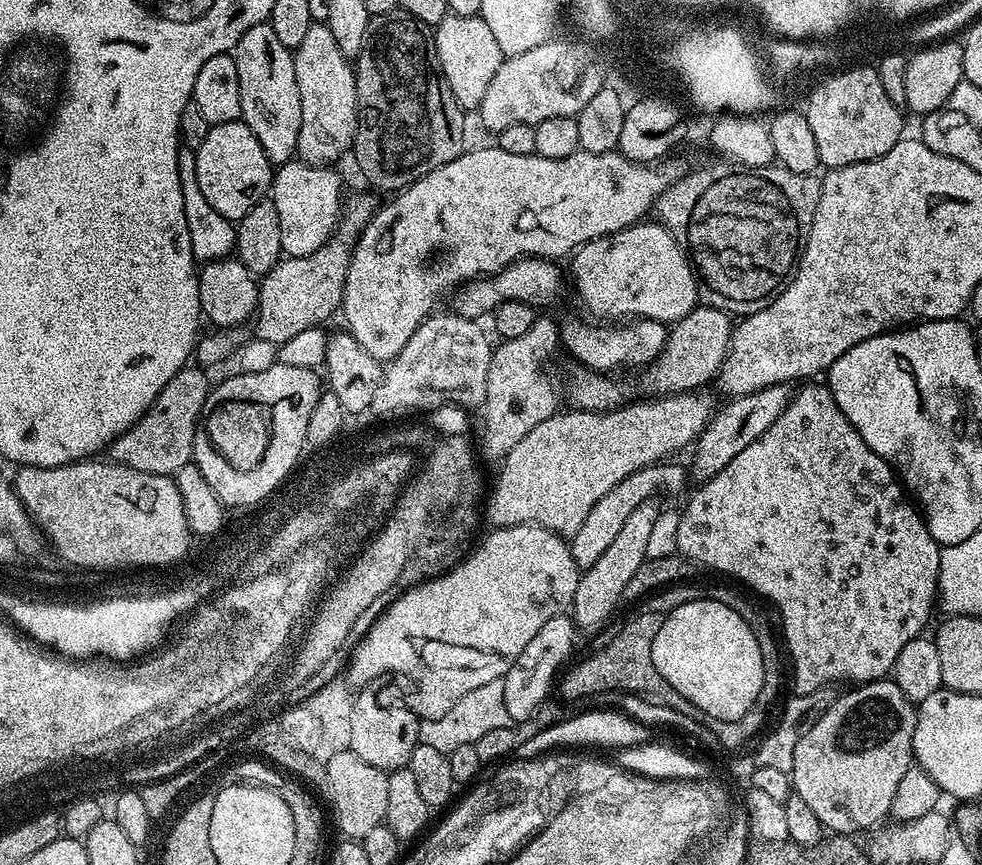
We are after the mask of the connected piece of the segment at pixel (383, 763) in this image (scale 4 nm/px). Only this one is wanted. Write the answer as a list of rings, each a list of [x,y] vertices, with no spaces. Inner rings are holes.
[[[360,690],[356,696],[356,701],[352,704],[352,709],[348,712],[346,723],[349,726],[349,732],[346,735],[347,747],[354,754],[358,754],[358,758],[362,758],[362,762],[370,762],[370,766],[378,766],[378,770],[383,772],[393,772],[399,768],[408,767],[410,762],[410,754],[414,754],[416,745],[420,743],[420,720],[410,709],[404,704],[391,704],[388,700],[383,700],[380,696],[368,692],[372,690]]]

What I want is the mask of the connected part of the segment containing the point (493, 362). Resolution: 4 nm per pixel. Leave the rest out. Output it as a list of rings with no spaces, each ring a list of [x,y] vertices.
[[[543,314],[537,315],[534,326],[530,326],[530,330],[526,330],[526,334],[521,334],[519,338],[510,338],[509,340],[500,340],[492,349],[492,357],[490,358],[490,370],[486,374],[486,398],[482,405],[482,413],[484,412],[484,433],[478,436],[478,448],[485,460],[503,461],[506,454],[510,454],[510,450],[514,450],[514,446],[518,446],[518,442],[522,442],[522,438],[526,438],[526,434],[530,434],[530,430],[534,430],[534,426],[538,426],[538,422],[546,422],[546,418],[556,415],[562,408],[562,396],[556,393],[556,384],[552,381],[552,376],[548,373],[548,359],[559,349],[562,344],[561,329],[548,316]]]

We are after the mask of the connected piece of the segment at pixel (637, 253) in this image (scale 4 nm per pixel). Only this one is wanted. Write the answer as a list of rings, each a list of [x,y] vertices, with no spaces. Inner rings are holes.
[[[641,222],[631,224],[629,228],[618,230],[609,236],[599,236],[596,240],[588,240],[585,244],[576,249],[572,260],[572,284],[576,287],[576,296],[584,303],[584,308],[588,312],[593,312],[596,316],[624,316],[620,318],[639,318],[641,320],[658,320],[661,324],[668,326],[673,322],[686,318],[692,308],[697,307],[698,297],[696,295],[696,281],[698,279],[691,260],[688,259],[687,252],[680,247],[679,242],[670,234],[670,230],[659,222]]]

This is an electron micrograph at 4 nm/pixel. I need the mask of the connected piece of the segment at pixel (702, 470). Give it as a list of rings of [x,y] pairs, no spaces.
[[[775,384],[762,390],[754,390],[754,394],[733,396],[724,402],[728,404],[722,405],[721,408],[719,405],[719,408],[709,417],[708,425],[705,426],[700,437],[696,439],[694,445],[696,453],[692,456],[692,464],[690,463],[691,479],[703,482],[714,478],[718,470],[730,466],[731,460],[737,454],[742,454],[742,450],[746,450],[750,442],[762,438],[762,434],[770,430],[770,426],[778,420],[778,414],[786,410],[789,399],[789,385]]]

